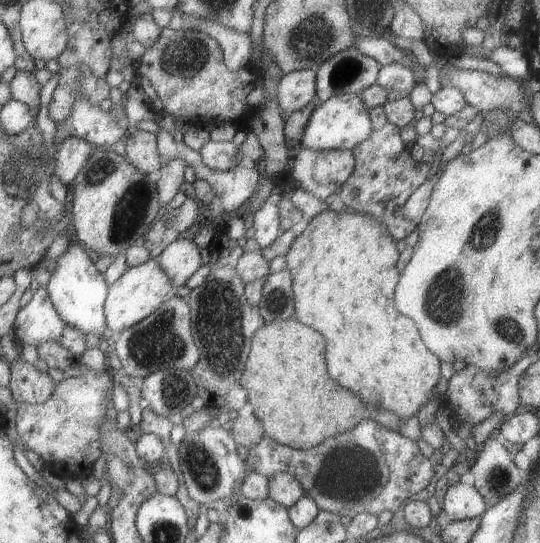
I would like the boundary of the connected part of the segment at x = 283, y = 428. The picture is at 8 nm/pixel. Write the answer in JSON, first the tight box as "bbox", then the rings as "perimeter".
{"bbox":[243,321,366,450],"perimeter":[[[302,321],[267,323],[256,333],[254,351],[246,365],[243,384],[248,390],[251,403],[256,407],[256,414],[264,422],[267,435],[276,441],[283,442],[284,445],[300,450],[318,447],[328,438],[358,427],[360,421],[364,419],[364,411],[366,411],[364,401],[356,393],[340,387],[328,373],[328,341],[326,341],[326,337],[320,331],[304,325]]]}

